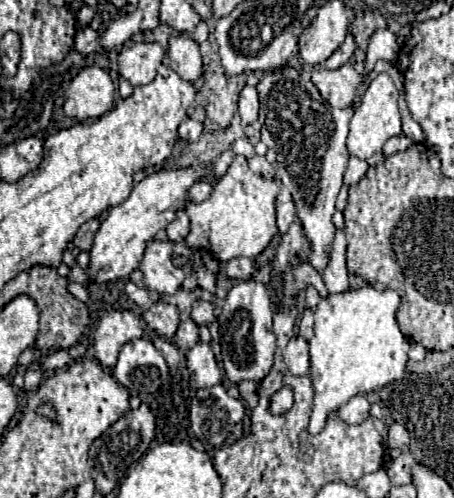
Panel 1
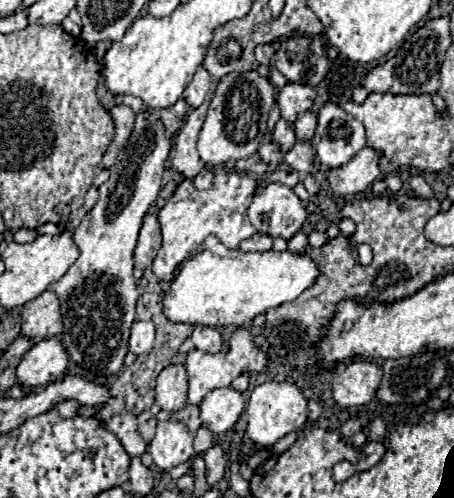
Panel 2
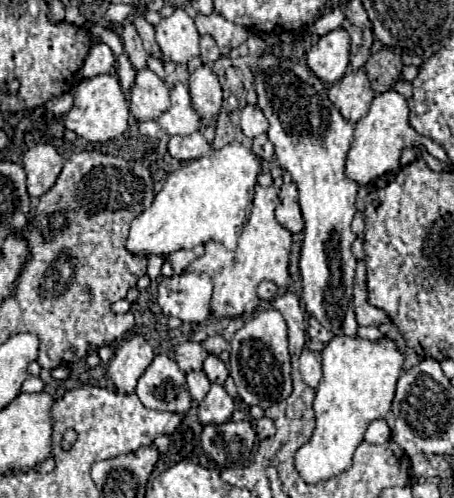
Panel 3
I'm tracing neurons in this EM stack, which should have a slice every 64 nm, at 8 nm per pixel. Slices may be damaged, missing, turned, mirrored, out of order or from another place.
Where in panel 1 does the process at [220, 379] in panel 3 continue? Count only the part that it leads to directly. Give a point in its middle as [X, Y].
[188, 335]

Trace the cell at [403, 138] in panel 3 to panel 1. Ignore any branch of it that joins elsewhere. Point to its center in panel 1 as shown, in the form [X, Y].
[377, 122]

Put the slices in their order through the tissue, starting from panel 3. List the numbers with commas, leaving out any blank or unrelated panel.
3, 2, 1

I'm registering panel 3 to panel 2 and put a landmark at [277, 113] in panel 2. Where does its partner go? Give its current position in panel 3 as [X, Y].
[226, 381]

